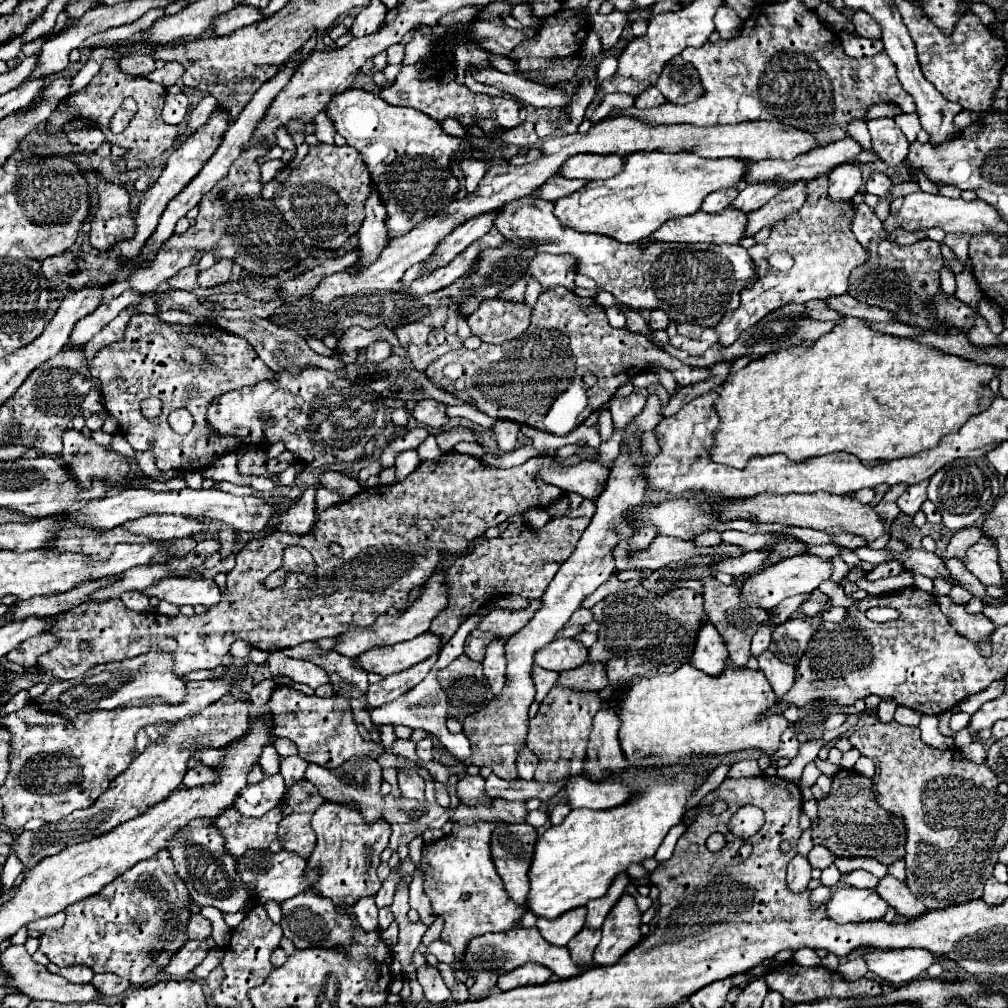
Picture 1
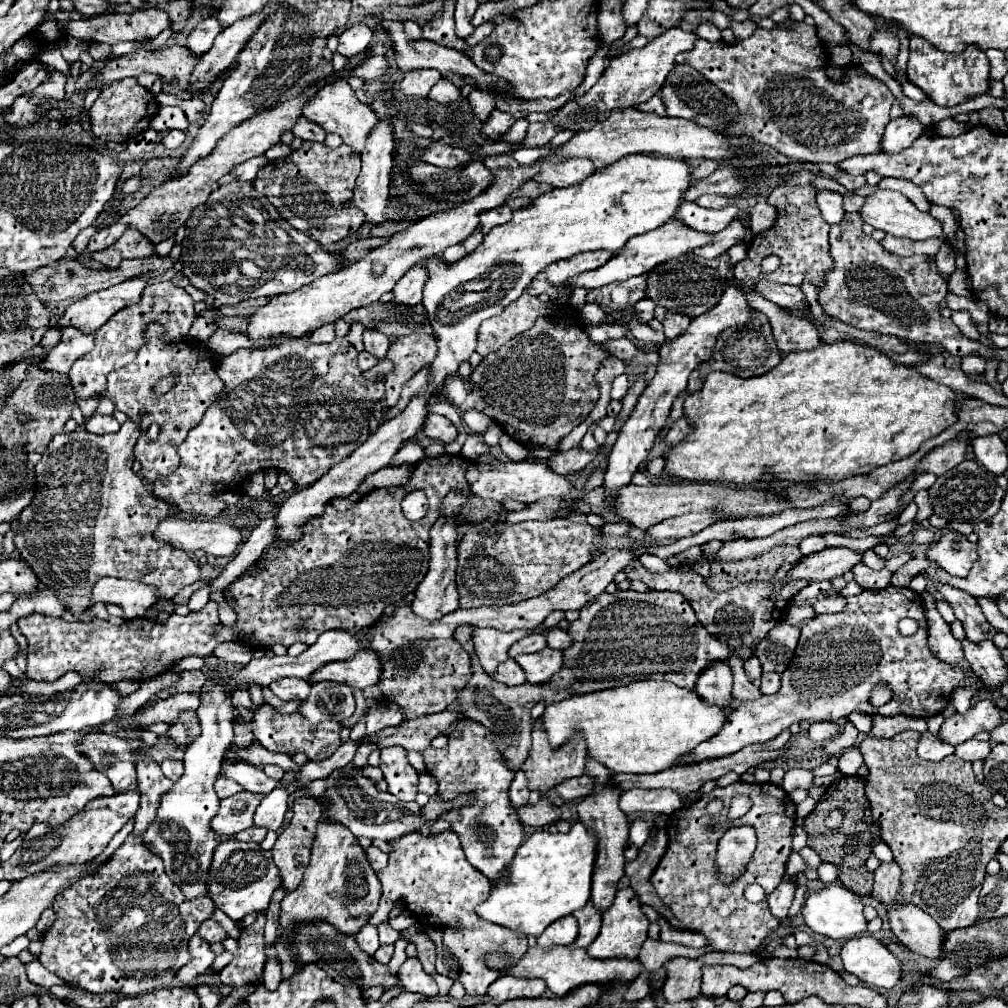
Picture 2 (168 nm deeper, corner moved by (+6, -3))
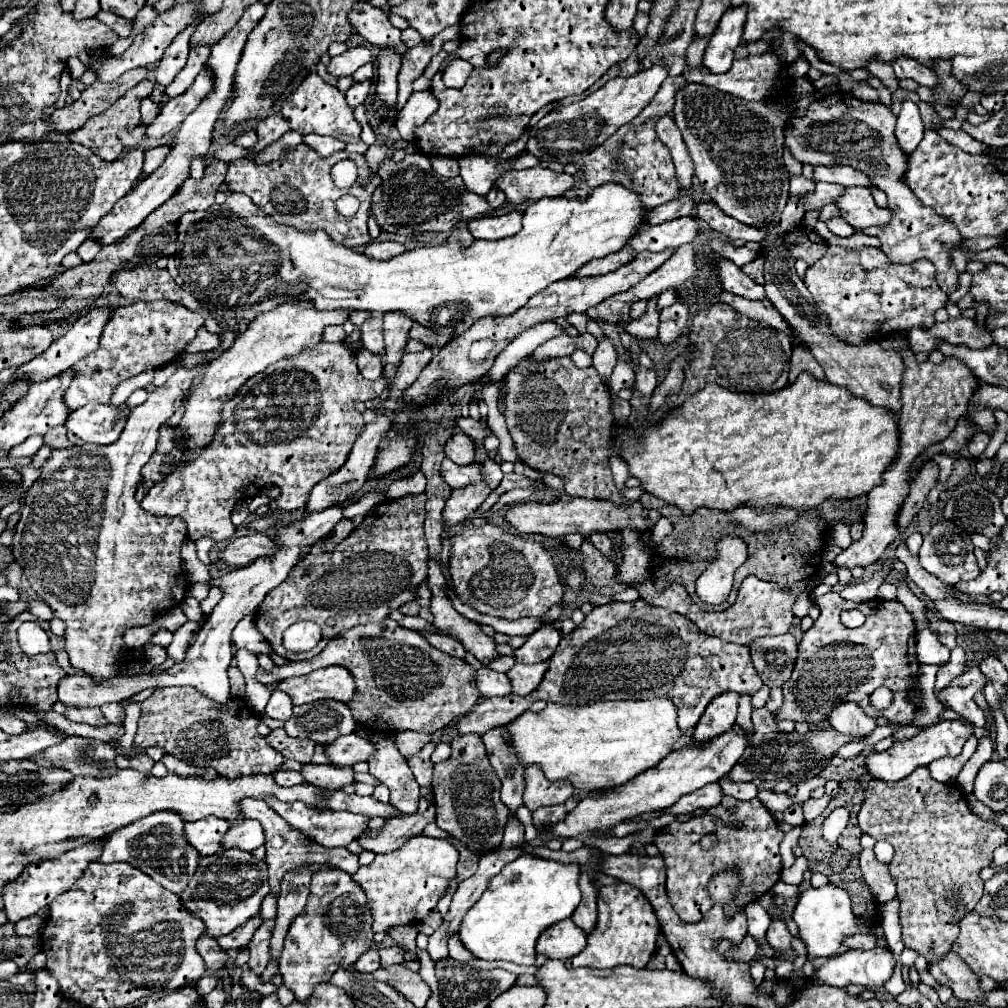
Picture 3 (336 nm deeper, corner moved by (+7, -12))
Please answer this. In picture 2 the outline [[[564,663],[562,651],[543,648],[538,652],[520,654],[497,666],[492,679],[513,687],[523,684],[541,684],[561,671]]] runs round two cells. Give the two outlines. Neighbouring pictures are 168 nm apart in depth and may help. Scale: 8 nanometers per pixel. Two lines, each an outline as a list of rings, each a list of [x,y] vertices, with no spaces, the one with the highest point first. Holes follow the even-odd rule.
[[[543,648],[538,652],[515,656],[515,662],[525,671],[526,684],[541,684],[561,671],[564,663],[562,651]]]
[[[514,658],[498,664],[492,679],[509,687],[526,684],[525,671],[520,668]]]

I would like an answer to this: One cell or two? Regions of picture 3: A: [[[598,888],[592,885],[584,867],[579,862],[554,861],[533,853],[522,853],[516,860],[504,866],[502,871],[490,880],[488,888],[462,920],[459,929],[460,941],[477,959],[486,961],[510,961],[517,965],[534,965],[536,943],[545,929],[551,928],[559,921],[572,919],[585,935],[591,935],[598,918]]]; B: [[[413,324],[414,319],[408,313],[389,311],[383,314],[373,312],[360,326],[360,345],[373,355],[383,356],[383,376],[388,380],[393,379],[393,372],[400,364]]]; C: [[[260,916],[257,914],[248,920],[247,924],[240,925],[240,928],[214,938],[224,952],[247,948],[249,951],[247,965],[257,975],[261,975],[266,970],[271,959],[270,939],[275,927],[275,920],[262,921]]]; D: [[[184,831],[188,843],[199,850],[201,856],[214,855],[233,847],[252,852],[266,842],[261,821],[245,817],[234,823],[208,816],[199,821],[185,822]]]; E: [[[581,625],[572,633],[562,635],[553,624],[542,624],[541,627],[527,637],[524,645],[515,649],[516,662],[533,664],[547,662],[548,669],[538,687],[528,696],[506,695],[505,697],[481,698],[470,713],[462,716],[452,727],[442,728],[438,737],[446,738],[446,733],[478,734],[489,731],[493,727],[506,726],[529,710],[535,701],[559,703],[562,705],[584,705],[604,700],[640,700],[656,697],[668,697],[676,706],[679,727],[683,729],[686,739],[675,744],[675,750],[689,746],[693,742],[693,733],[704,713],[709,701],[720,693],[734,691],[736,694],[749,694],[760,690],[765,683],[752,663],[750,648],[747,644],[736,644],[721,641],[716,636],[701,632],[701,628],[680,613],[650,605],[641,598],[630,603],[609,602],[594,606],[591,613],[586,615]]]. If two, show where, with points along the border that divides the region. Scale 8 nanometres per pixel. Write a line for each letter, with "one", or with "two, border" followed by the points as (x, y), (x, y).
A: two, border (583, 871), (579, 877), (578, 884), (581, 899), (571, 917)
B: two, border (383, 314), (382, 335), (385, 353), (382, 355)
C: two, border (263, 921), (253, 932), (246, 945), (247, 947)
D: two, border (234, 823), (222, 838), (223, 848)
E: two, border (562, 635), (555, 651), (547, 661)

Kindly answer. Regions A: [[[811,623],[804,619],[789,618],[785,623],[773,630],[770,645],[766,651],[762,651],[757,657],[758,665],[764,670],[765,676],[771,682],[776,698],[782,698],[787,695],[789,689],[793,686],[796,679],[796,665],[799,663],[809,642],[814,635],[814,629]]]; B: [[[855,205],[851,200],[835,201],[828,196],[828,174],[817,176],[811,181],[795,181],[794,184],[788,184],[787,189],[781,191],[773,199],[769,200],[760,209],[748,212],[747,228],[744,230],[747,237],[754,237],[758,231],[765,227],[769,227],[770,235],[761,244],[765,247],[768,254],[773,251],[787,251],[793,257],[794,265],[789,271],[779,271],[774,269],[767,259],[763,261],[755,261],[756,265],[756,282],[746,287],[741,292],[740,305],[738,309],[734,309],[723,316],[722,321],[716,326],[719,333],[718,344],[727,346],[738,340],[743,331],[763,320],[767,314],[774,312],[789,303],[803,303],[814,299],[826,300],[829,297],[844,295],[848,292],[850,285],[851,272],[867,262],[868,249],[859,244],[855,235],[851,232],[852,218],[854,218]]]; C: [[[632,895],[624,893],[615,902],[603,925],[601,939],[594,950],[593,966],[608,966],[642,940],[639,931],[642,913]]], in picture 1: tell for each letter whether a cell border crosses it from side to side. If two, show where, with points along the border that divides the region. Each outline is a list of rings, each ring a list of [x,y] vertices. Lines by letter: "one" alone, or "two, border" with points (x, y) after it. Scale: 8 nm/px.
A: two, border (768, 647), (782, 662), (795, 666)
B: two, border (807, 181), (805, 188), (806, 198), (803, 204), (789, 216), (769, 227)
C: one

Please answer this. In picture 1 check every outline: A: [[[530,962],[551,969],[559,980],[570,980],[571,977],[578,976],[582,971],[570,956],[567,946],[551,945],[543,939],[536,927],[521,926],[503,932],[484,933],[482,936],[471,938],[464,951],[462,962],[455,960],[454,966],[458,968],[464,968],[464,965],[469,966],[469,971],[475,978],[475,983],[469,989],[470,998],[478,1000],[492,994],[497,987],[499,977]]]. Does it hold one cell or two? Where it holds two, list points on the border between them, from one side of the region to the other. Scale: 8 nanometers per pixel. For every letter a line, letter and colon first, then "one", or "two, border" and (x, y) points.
A: one

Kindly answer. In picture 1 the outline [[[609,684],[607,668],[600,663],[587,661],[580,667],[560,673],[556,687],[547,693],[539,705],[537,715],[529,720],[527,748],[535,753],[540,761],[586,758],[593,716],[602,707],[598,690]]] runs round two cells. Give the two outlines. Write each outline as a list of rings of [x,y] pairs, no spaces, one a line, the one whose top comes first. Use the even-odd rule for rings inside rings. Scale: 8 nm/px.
[[[587,661],[580,667],[559,674],[557,685],[576,691],[598,691],[609,685],[607,668],[604,664]]]
[[[556,685],[539,705],[537,715],[529,720],[527,748],[535,753],[540,761],[586,758],[593,716],[601,707],[602,700],[599,698],[598,691],[576,691]]]

